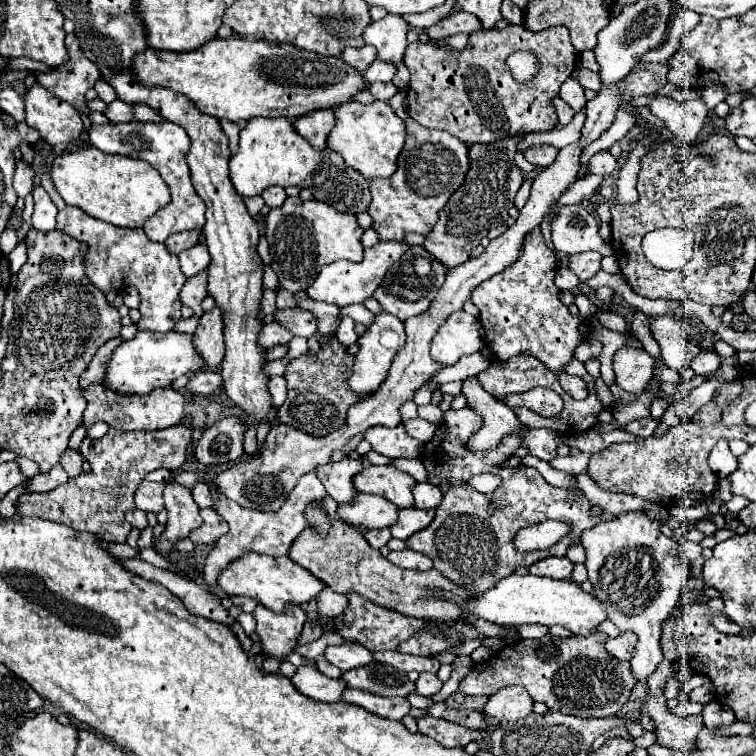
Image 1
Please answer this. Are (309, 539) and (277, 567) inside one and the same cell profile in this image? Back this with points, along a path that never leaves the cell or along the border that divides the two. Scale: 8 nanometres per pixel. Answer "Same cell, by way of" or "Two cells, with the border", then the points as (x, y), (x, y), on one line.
Two cells, with the border (288, 555), (294, 562), (297, 562), (316, 576), (316, 578), (322, 580), (327, 587)

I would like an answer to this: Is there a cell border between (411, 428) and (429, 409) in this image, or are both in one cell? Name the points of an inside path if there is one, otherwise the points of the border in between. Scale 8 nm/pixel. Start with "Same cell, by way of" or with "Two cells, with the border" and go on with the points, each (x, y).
Two cells, with the border (418, 417), (425, 418), (426, 420), (428, 420), (428, 422), (437, 425)

